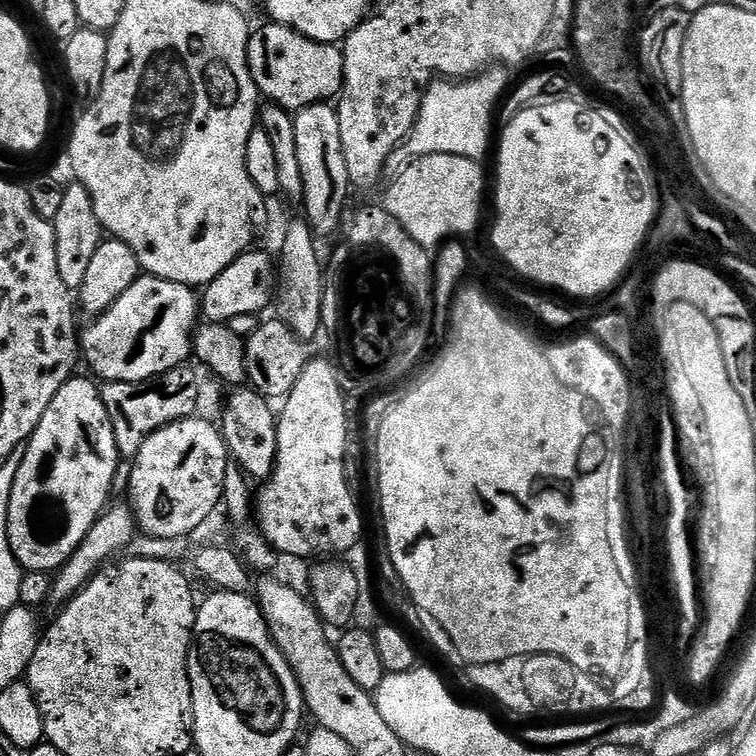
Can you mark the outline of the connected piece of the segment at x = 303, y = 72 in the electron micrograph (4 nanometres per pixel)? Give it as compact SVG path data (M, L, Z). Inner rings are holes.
M265 23L265 28L260 28L248 37L248 69L252 80L256 83L256 90L265 101L277 104L295 114L310 103L310 98L315 92L325 88L332 94L339 93L344 87L344 53L335 44L319 44L294 30L281 24Z

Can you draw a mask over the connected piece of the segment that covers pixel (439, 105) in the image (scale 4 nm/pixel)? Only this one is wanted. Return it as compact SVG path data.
M485 70L459 82L440 78L424 88L420 116L410 137L416 154L452 154L471 160L484 158L488 152L488 139L492 136L492 111L495 108L497 111L505 95L503 74L492 71Z

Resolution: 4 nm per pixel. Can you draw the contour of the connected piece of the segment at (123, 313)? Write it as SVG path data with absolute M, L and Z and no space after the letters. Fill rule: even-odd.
M141 274L132 283L130 290L114 302L100 316L91 321L88 329L83 329L78 340L78 348L82 353L82 360L89 364L104 382L130 382L137 384L143 380L152 380L156 376L166 374L170 370L181 367L184 360L192 352L194 329L198 321L198 296L186 284L175 284L156 276Z

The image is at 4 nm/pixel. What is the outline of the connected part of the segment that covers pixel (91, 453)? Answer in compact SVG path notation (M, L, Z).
M79 378L66 381L62 386L62 390L58 390L58 394L54 394L54 402L50 402L46 414L42 414L38 426L32 432L32 435L28 437L24 448L24 457L18 466L18 478L14 478L14 490L10 490L8 537L10 538L10 546L12 547L14 558L19 562L21 568L30 572L52 574L67 562L70 554L74 554L74 550L78 550L82 538L86 538L86 534L92 529L94 522L100 517L101 512L104 511L109 503L108 496L111 497L113 495L114 470L120 463L122 463L122 457L118 446L114 442L114 426L110 426L110 414L106 414L106 406L100 397L100 388L97 385L92 385L88 380L79 380Z

